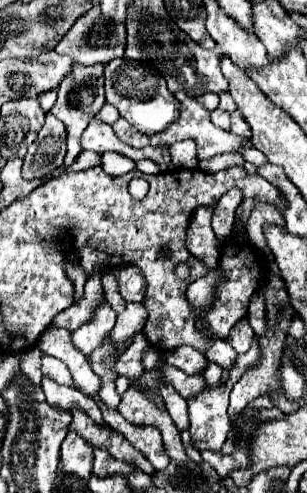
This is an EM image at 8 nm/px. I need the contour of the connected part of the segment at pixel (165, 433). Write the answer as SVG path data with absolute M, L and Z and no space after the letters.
M129 388L123 394L123 400L119 402L117 410L133 426L155 426L161 432L163 444L165 444L167 454L173 462L177 462L177 464L189 462L189 456L187 456L187 452L181 444L181 438L179 438L179 430L175 428L167 410L157 408L141 392L137 392L133 388Z

